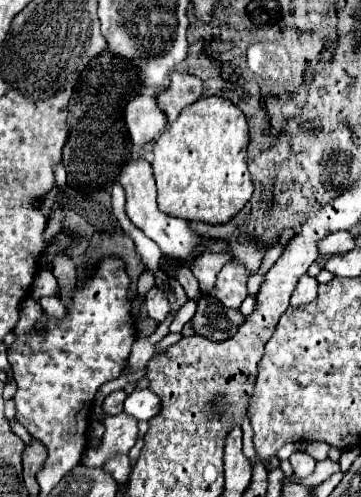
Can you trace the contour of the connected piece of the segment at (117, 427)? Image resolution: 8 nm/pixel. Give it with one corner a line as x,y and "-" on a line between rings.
99,405
93,409
93,415
97,421
103,423
105,433
97,449
85,451
83,463
89,467
99,467
115,453
129,453
129,449
137,441
139,429
137,429
137,419
133,419
131,415
125,415
125,413
105,415

